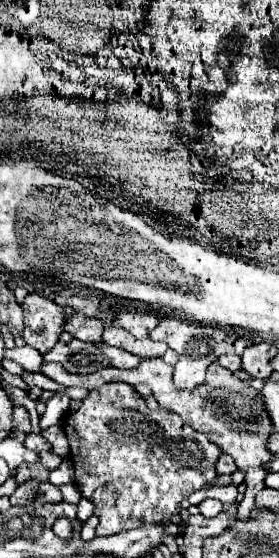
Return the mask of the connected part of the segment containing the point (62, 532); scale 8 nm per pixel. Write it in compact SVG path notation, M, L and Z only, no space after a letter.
M67 517L57 519L57 521L55 521L55 525L53 525L53 531L55 531L55 535L57 535L57 537L63 537L65 541L69 541L69 539L71 539L71 535L73 535L71 519L67 519Z

